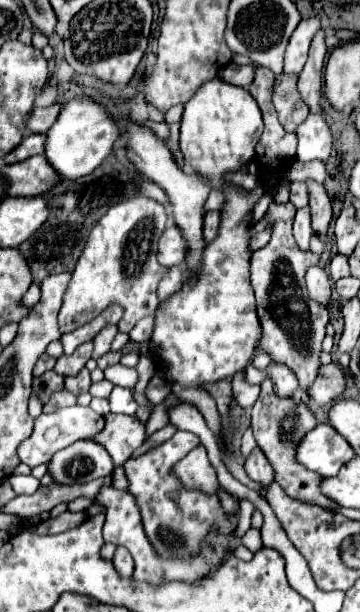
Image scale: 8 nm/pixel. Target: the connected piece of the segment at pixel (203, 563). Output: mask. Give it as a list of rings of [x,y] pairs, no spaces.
[[[103,486],[99,488],[97,496],[95,496],[97,502],[105,504],[107,506],[107,520],[105,520],[105,526],[103,526],[103,538],[105,542],[113,542],[117,546],[125,546],[131,554],[133,554],[133,560],[135,560],[135,578],[137,580],[147,580],[151,584],[159,584],[163,580],[185,580],[185,582],[195,582],[199,580],[201,576],[207,576],[207,572],[221,564],[231,552],[233,552],[233,538],[231,536],[211,536],[205,544],[205,550],[201,552],[201,556],[197,558],[189,558],[189,560],[161,560],[153,546],[149,544],[145,532],[143,532],[143,524],[141,524],[141,514],[139,514],[139,508],[135,504],[135,498],[127,492],[127,490],[117,490],[113,486]]]

